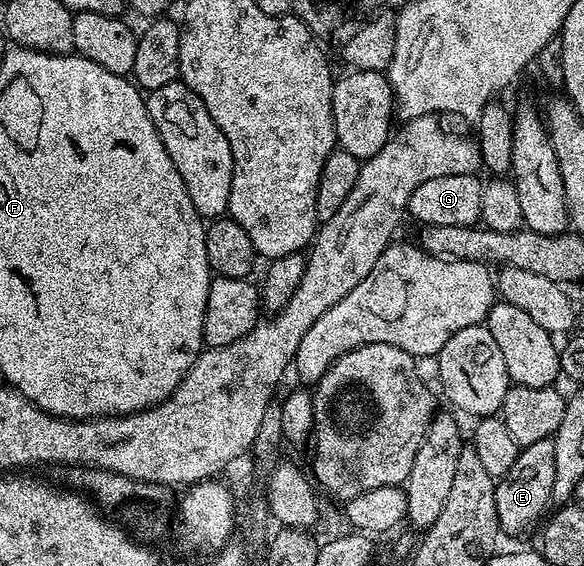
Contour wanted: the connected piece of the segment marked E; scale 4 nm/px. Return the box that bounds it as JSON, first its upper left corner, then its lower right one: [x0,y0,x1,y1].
[495,438,557,536]

